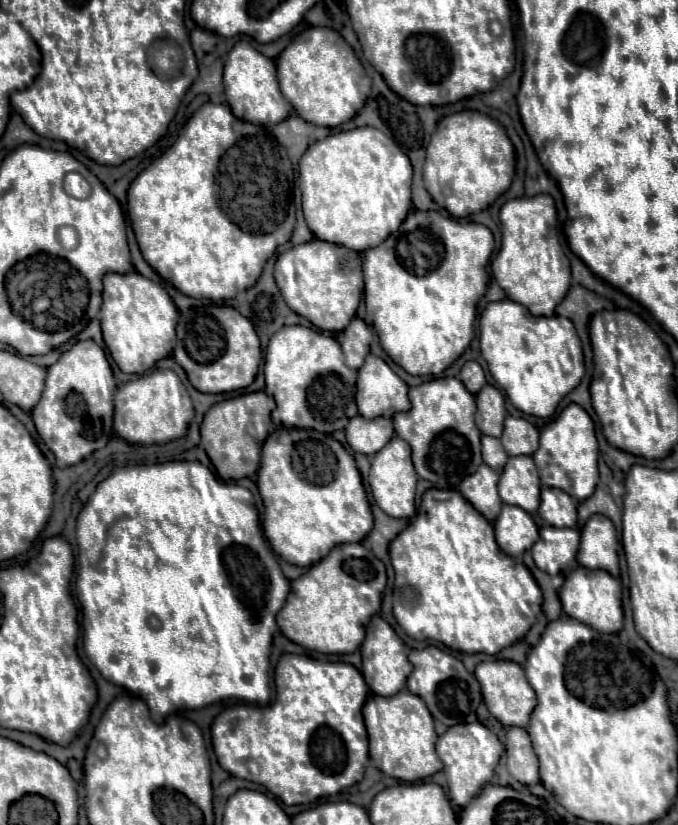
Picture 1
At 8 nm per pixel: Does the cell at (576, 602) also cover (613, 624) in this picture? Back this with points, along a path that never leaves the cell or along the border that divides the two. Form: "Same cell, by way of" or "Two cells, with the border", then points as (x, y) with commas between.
Same cell, by way of (584, 616)

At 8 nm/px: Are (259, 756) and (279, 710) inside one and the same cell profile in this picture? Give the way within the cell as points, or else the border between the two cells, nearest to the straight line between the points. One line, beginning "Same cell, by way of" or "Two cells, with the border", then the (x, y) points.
Same cell, by way of (259, 733)

